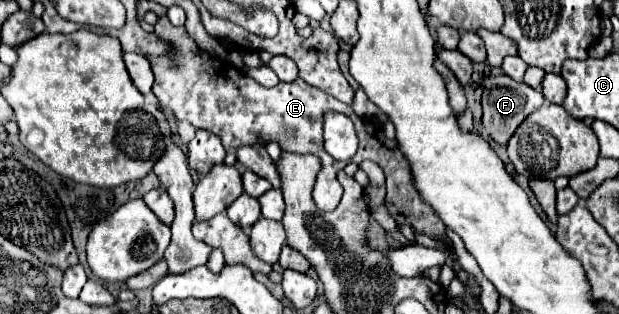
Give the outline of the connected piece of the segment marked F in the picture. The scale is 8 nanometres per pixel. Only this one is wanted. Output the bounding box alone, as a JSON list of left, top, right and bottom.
[483,74,545,144]

